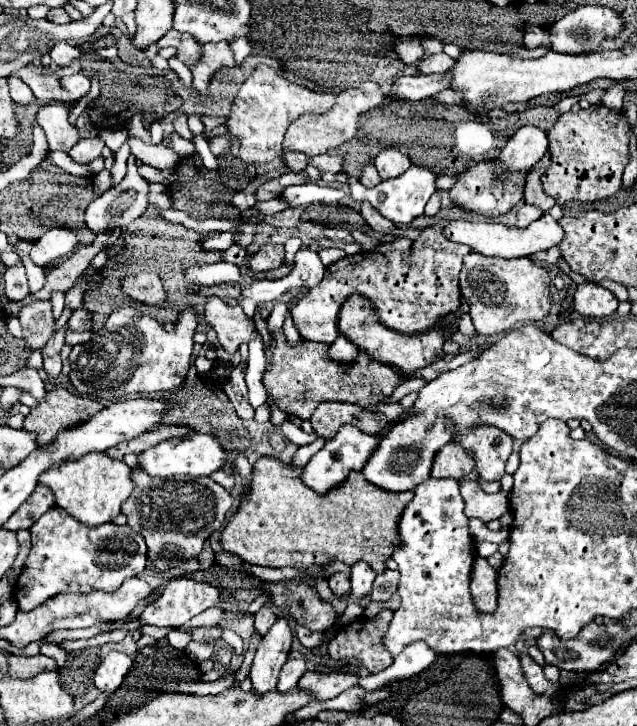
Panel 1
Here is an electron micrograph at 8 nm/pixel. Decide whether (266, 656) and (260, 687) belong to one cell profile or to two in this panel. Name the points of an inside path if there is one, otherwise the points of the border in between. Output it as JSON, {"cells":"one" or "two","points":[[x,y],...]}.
{"cells":"one","points":[[264,672]]}

